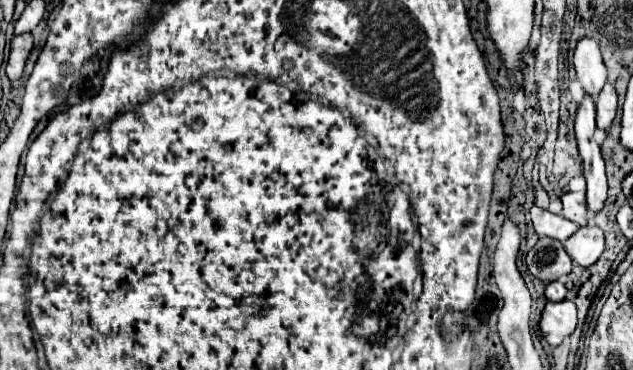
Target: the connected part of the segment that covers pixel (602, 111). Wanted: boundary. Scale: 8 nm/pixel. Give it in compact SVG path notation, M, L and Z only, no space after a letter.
M605 84L597 98L597 128L607 130L617 114L617 92L611 84Z

